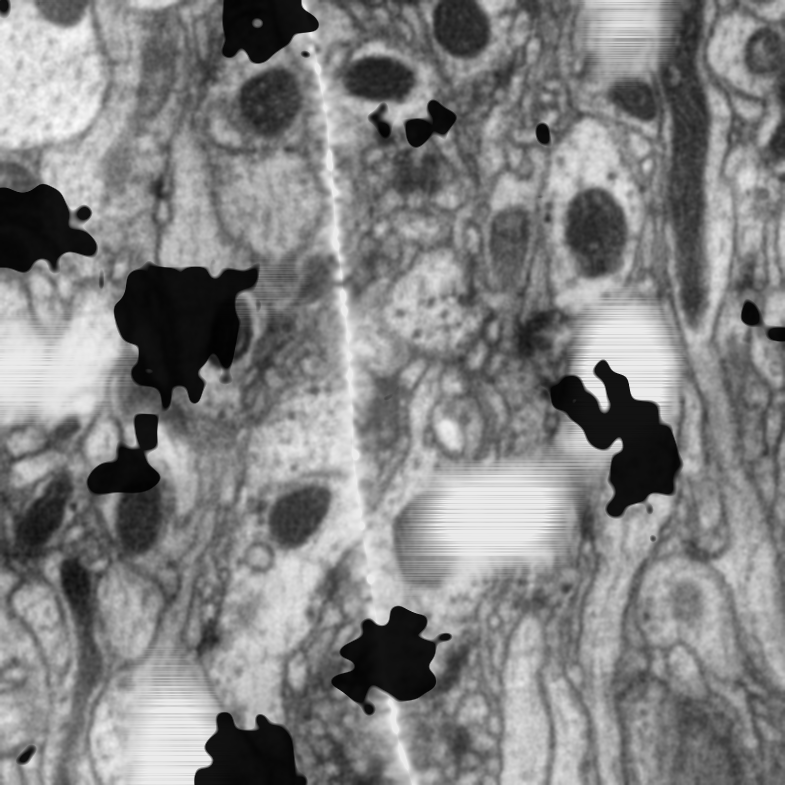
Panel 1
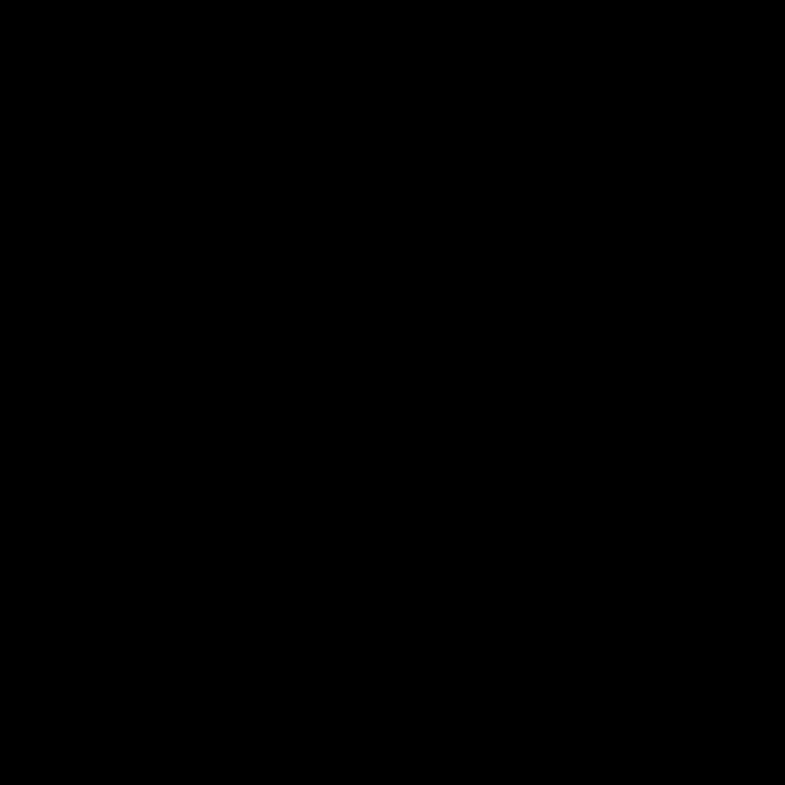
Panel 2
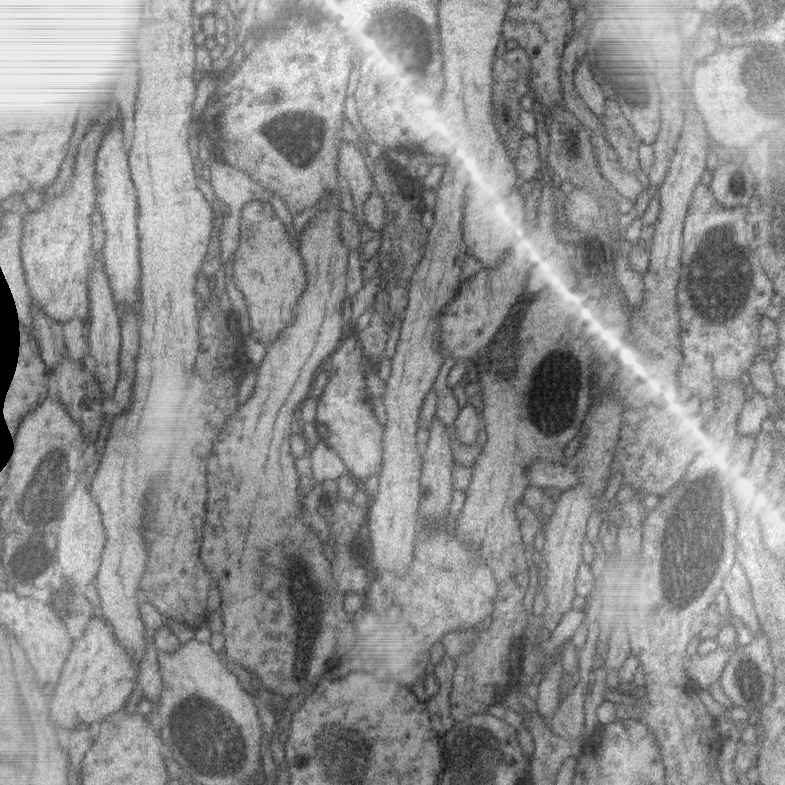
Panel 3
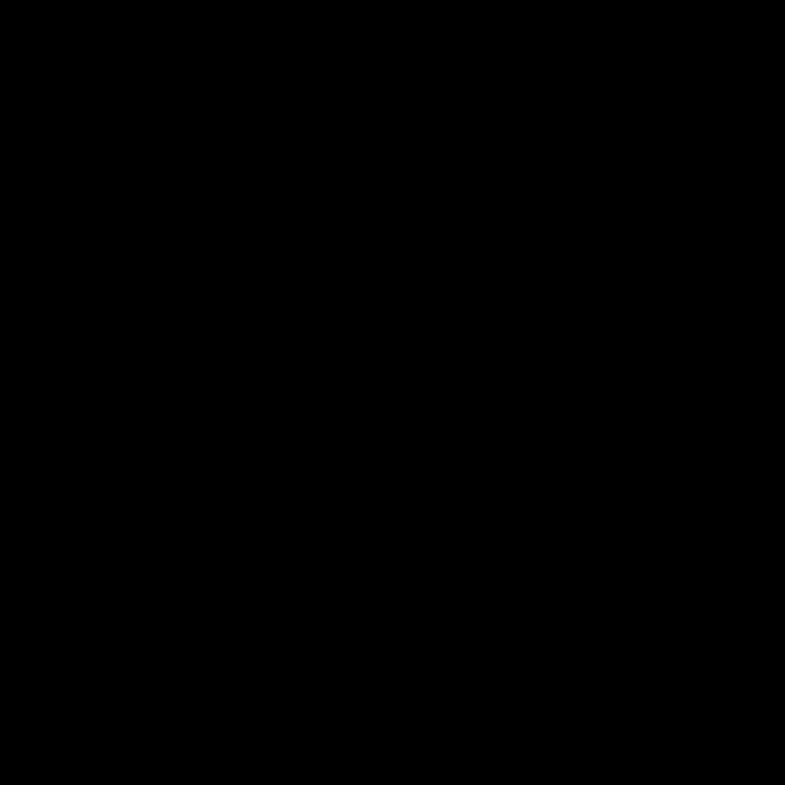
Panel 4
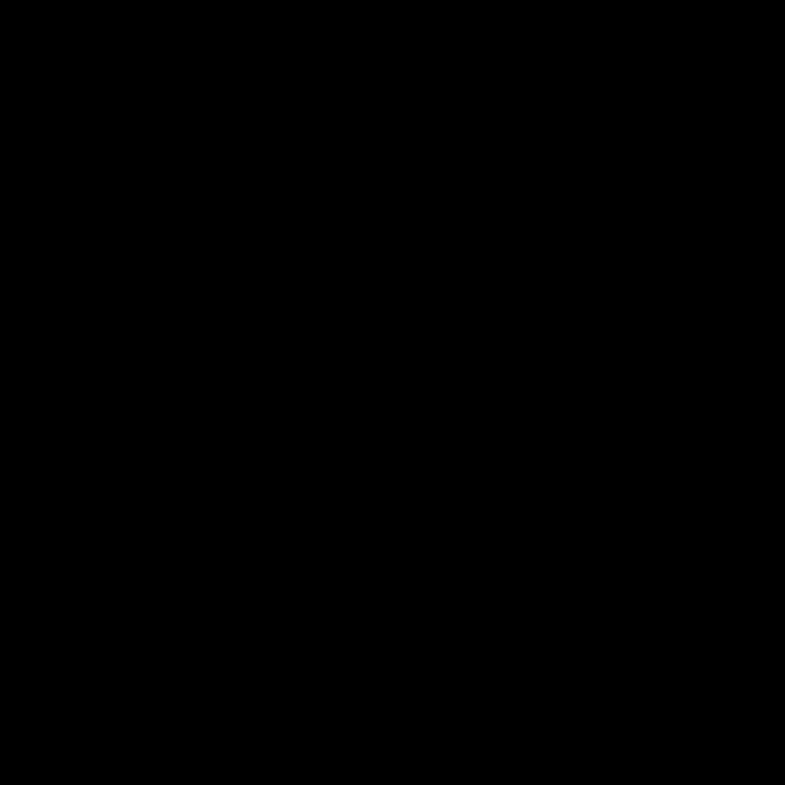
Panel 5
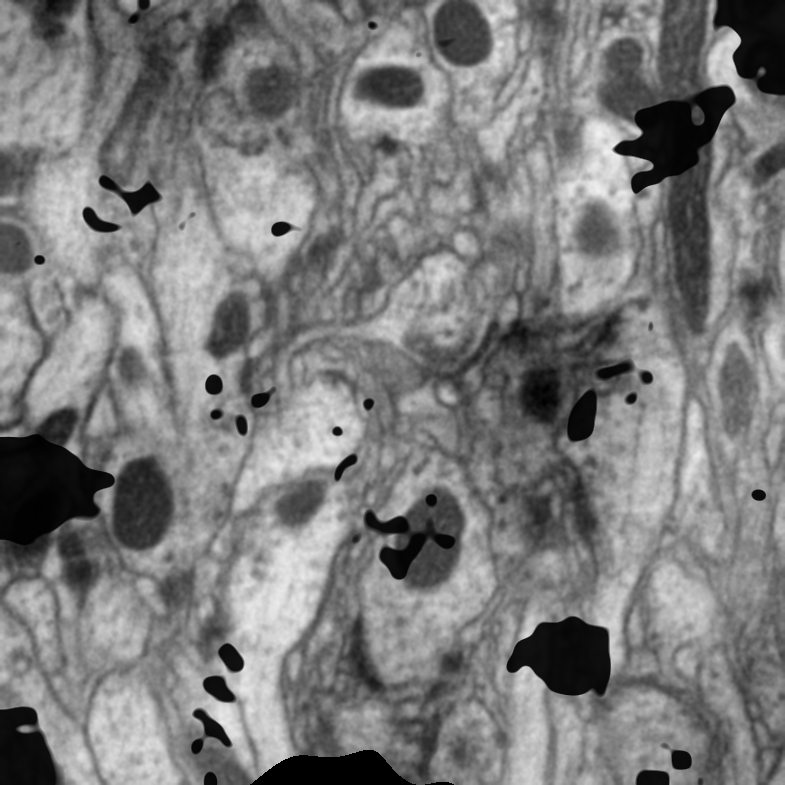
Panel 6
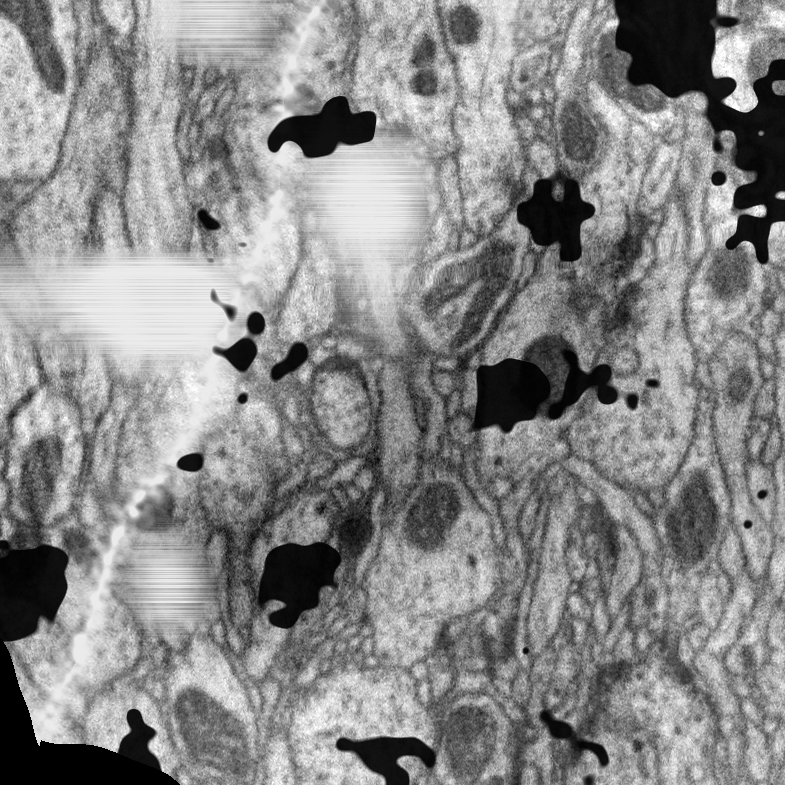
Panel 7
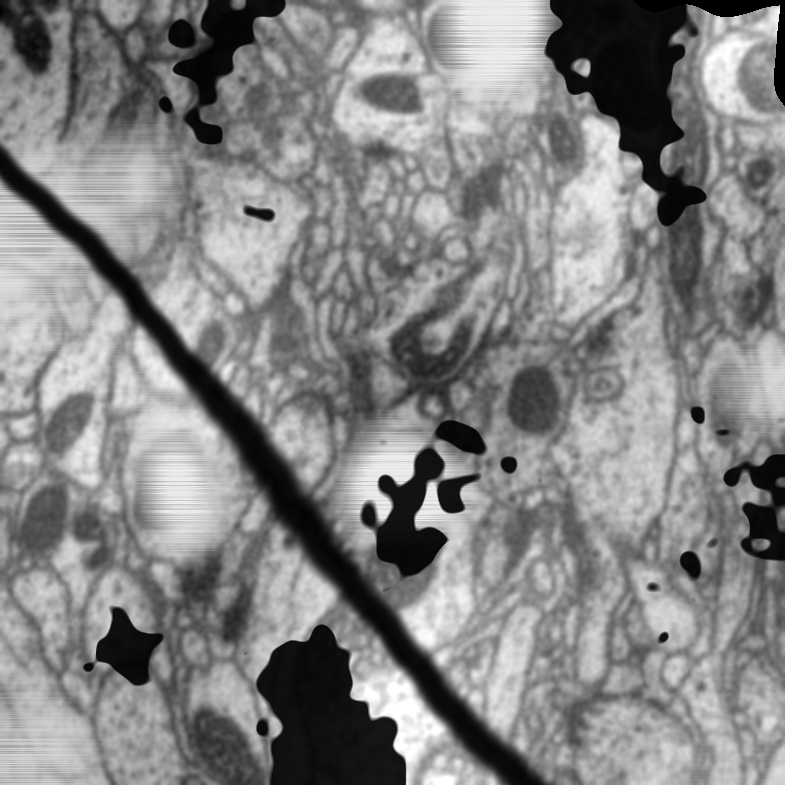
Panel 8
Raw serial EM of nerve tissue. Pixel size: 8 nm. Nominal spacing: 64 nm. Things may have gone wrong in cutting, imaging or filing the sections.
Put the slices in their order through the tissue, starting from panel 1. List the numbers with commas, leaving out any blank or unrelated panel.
1, 6, 8, 7, 3

